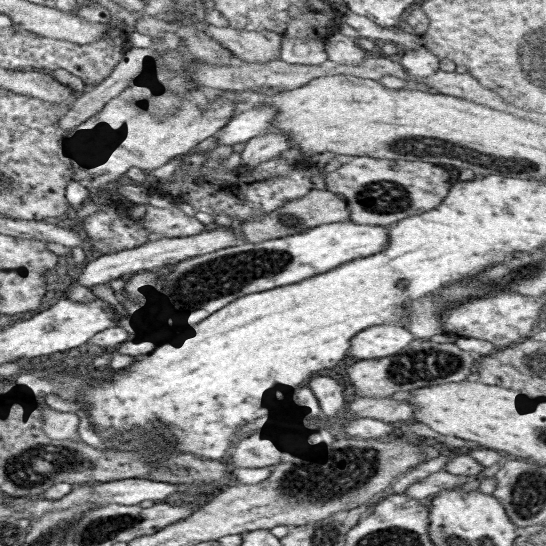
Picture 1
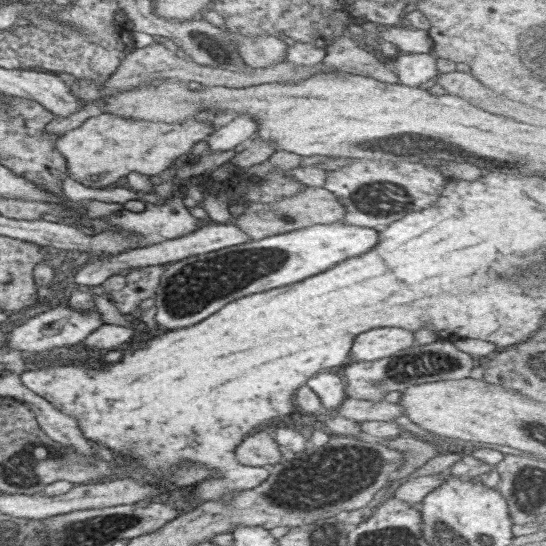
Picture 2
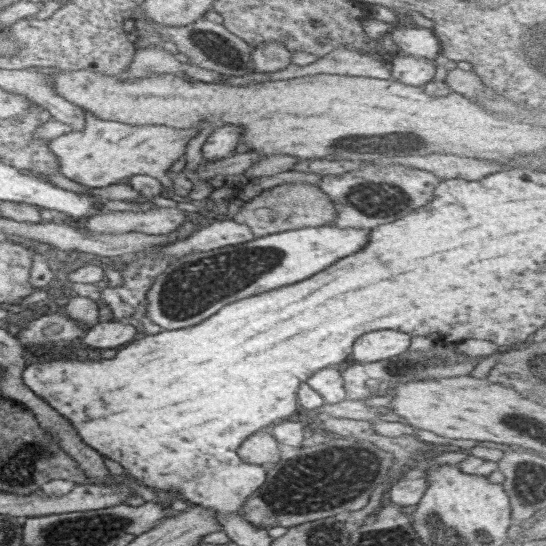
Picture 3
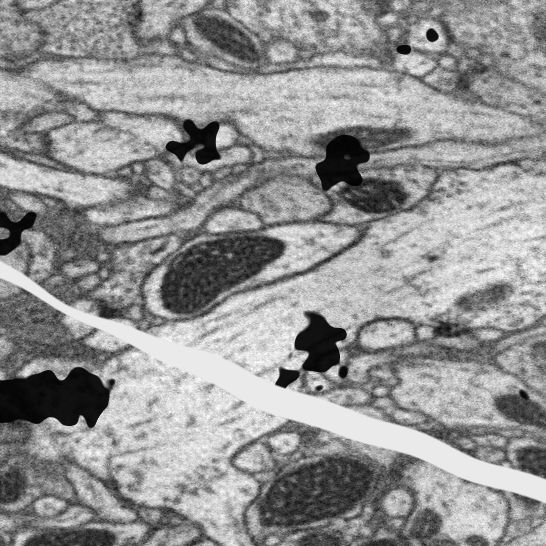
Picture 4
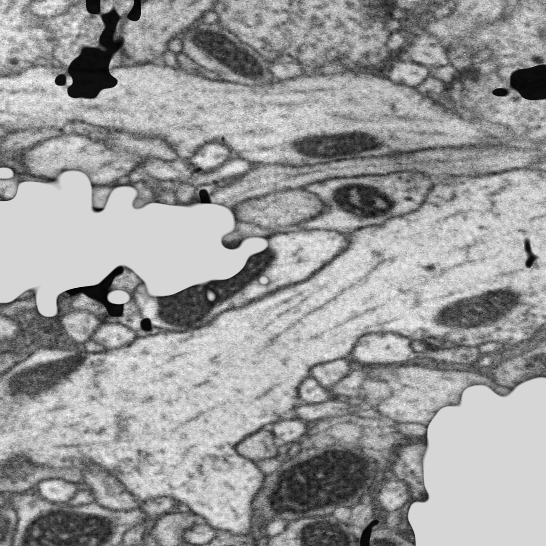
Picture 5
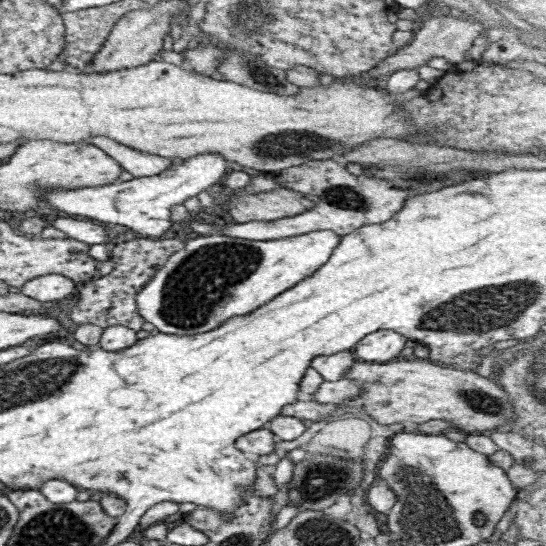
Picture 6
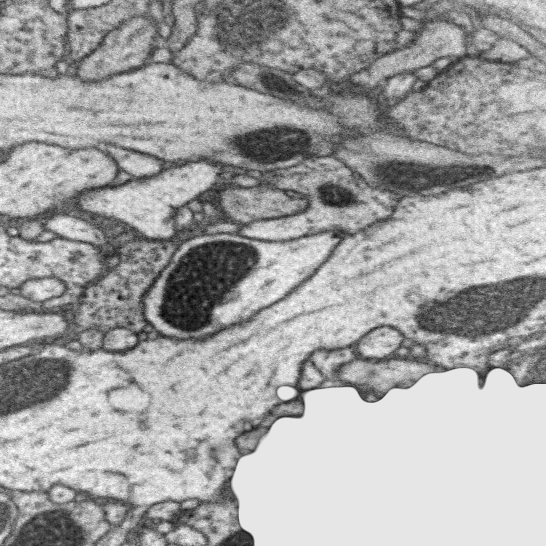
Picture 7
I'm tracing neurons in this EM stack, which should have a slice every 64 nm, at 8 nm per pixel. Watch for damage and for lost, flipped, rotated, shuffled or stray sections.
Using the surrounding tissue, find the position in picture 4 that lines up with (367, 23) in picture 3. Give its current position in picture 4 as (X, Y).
(370, 16)

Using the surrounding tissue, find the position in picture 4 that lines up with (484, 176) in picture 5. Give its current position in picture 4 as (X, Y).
(488, 166)

